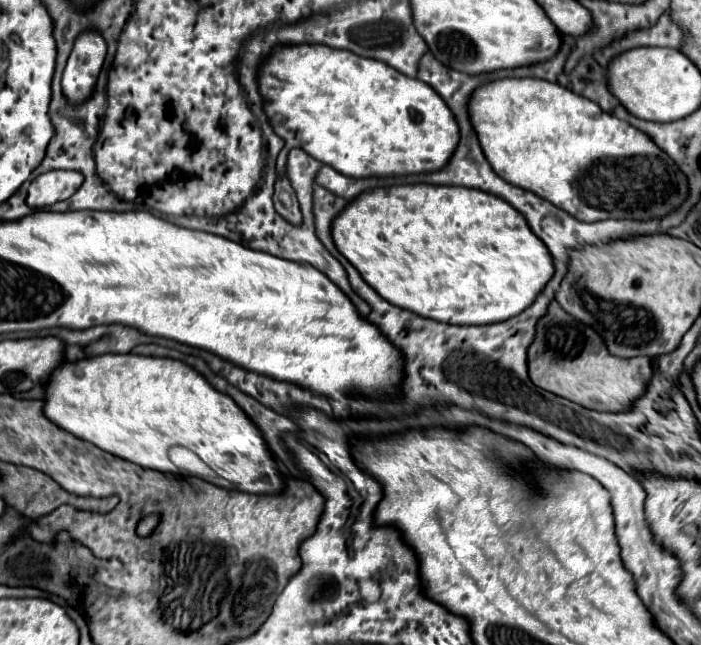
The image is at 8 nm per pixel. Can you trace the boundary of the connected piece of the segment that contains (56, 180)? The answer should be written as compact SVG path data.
M77 171L43 173L29 185L27 203L29 207L47 207L57 201L65 201L79 189L81 183L83 175Z

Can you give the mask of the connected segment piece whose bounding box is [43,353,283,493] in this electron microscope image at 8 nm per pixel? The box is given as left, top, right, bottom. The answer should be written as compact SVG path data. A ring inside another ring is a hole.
M105 353L97 357L85 357L75 363L63 361L49 375L43 401L43 413L47 415L47 419L51 419L51 423L115 457L127 459L141 467L157 469L163 473L183 473L169 461L167 451L171 445L185 445L215 471L217 477L207 481L219 487L245 493L279 493L283 489L281 473L255 423L247 419L237 403L233 403L227 395L215 391L207 383L207 379L203 379L203 375L181 361L165 357L145 357L135 353Z

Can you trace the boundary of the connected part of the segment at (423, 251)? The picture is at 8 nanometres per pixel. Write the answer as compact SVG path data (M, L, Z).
M391 185L391 187L377 187L367 189L361 195L357 195L331 223L331 237L339 253L357 269L361 271L361 277L389 303L399 305L401 309L409 309L421 317L431 317L435 321L451 323L451 325L489 325L499 323L509 317L519 315L523 309L527 309L539 291L547 285L547 281L553 275L553 259L549 251L543 247L543 241L533 235L527 221L523 221L523 215L515 211L507 201L479 191L479 189L467 189L467 187L447 187L447 185Z

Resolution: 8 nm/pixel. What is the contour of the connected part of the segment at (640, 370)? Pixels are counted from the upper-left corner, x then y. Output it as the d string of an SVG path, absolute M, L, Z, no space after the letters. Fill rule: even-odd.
M551 301L547 313L539 319L535 339L527 353L531 381L555 395L571 399L595 411L623 411L639 399L653 375L651 359L619 359L611 355L603 339L585 323L567 315L559 303Z

